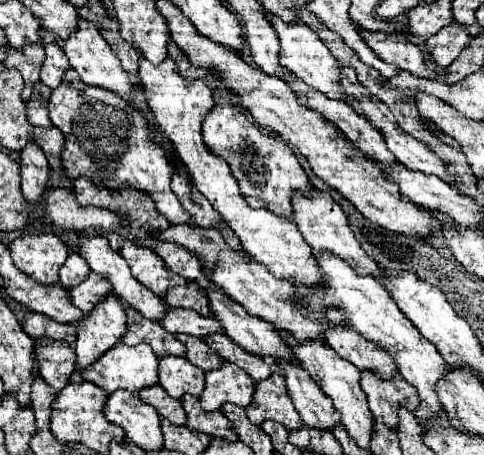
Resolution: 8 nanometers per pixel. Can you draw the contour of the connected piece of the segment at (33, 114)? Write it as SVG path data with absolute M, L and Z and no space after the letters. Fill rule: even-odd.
M35 84L35 92L31 96L31 100L27 100L27 116L29 122L35 126L51 126L49 120L49 110L47 110L47 102L49 102L49 88L45 84Z

